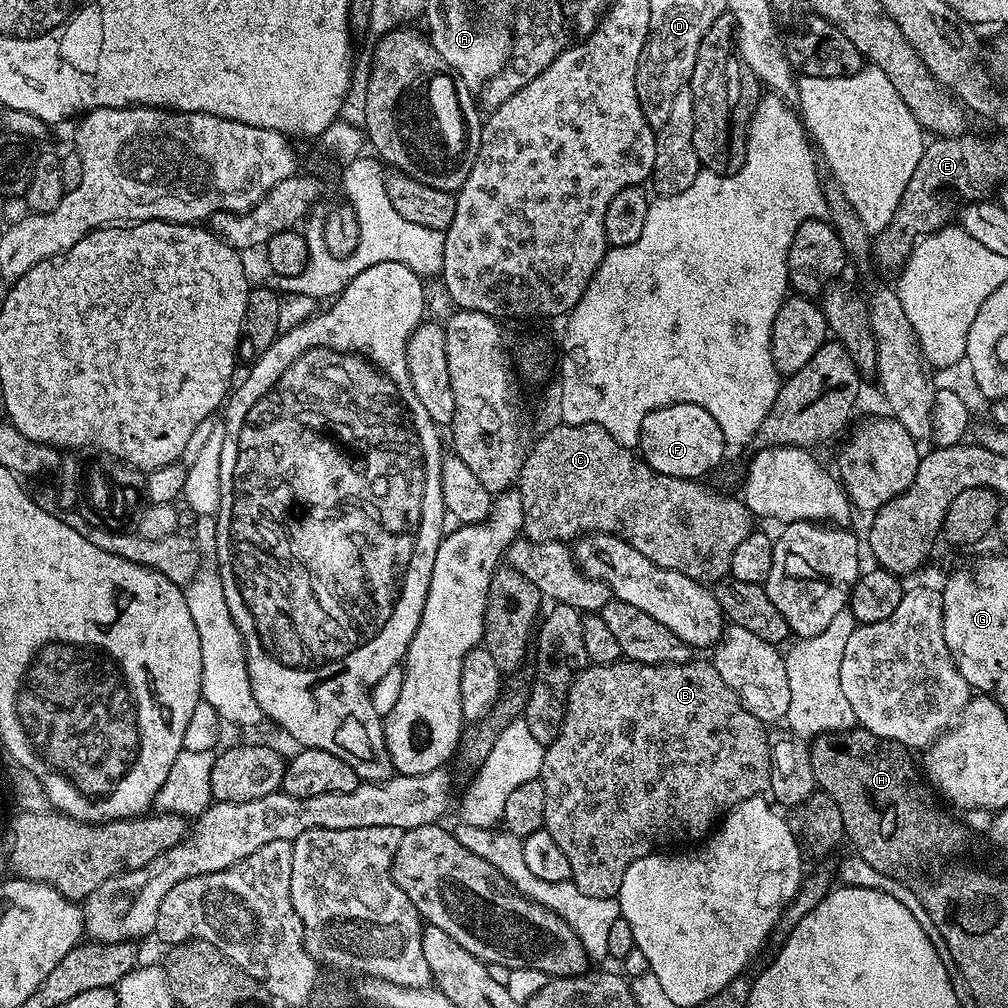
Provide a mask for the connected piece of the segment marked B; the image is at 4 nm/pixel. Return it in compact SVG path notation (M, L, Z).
M627 658L618 659L613 664L589 663L576 674L572 685L568 687L568 698L564 702L564 721L558 738L554 738L554 742L544 749L544 761L538 777L546 790L544 828L550 834L550 838L554 838L558 850L566 854L566 862L570 862L572 871L571 882L576 884L582 894L590 895L591 898L619 897L622 874L626 874L626 870L635 860L654 851L667 849L667 844L684 846L689 842L703 841L709 829L725 813L750 798L767 793L768 783L772 777L772 749L769 733L766 734L764 731L764 721L745 710L744 704L732 693L730 686L722 682L718 670L707 659L693 658L684 664L643 664Z

